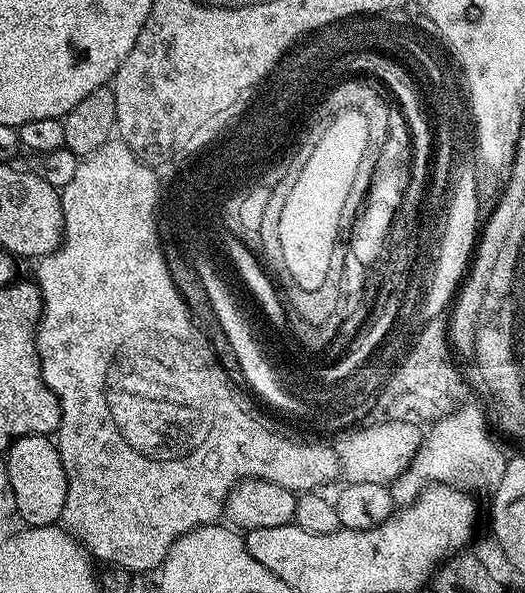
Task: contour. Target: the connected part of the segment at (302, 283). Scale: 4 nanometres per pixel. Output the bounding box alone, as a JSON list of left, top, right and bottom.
[276,110,368,293]

